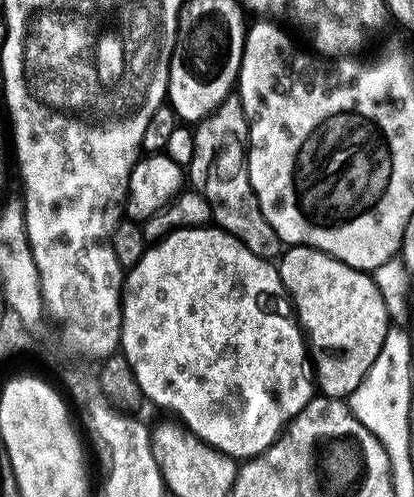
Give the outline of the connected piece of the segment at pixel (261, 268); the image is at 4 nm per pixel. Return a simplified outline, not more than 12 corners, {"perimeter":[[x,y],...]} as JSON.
{"perimeter":[[216,226],[125,272],[146,401],[238,462],[315,395],[277,264]]}

